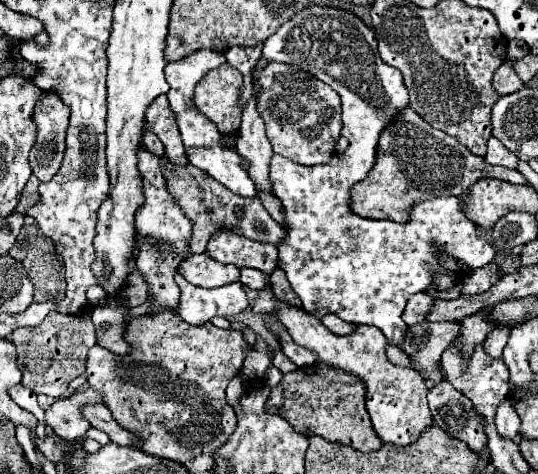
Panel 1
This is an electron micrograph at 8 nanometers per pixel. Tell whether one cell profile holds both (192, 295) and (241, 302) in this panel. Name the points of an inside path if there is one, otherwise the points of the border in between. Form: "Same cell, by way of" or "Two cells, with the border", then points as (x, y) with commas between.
Same cell, by way of (218, 295)

